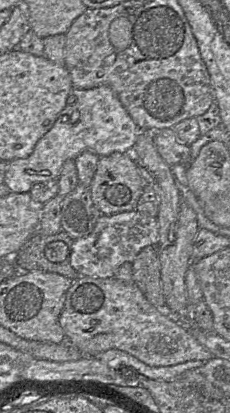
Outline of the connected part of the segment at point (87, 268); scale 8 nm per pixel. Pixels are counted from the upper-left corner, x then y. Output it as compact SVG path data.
M136 210L111 215L103 214L88 236L74 240L70 263L79 276L111 278L115 276L122 264L132 263L144 247L157 246L158 241L157 217L151 217Z

